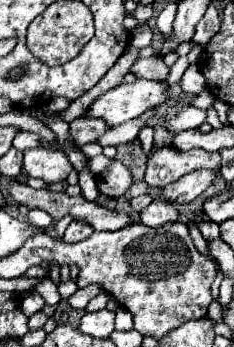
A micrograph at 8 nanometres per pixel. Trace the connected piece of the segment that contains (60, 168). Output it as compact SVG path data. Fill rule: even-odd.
M43 145L25 151L23 167L31 177L39 177L45 183L65 181L67 175L73 171L73 165L63 151Z

